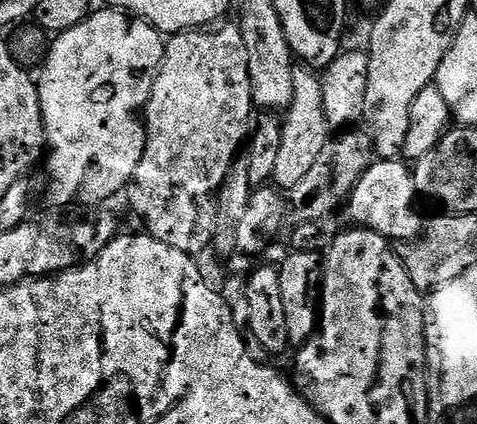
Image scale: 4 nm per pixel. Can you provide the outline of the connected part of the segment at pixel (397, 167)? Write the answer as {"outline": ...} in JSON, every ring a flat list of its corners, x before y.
{"outline":[[400,158,377,159,368,167,366,174,362,174,358,186,354,186,346,205,346,213,353,225,374,230,393,242,407,242,415,240,422,231,422,219,416,209,416,200,418,193,414,186,412,168]]}

